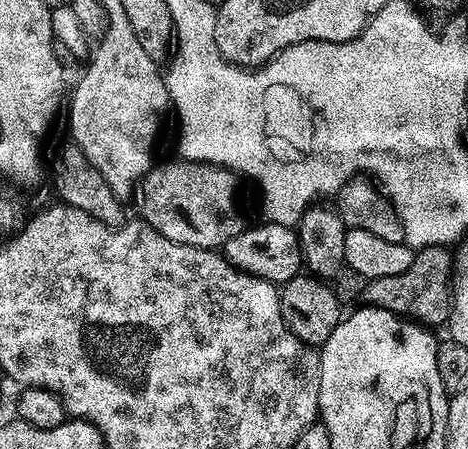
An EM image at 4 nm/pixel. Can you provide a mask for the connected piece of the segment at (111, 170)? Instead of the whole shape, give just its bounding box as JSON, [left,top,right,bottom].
[69,28,172,200]

